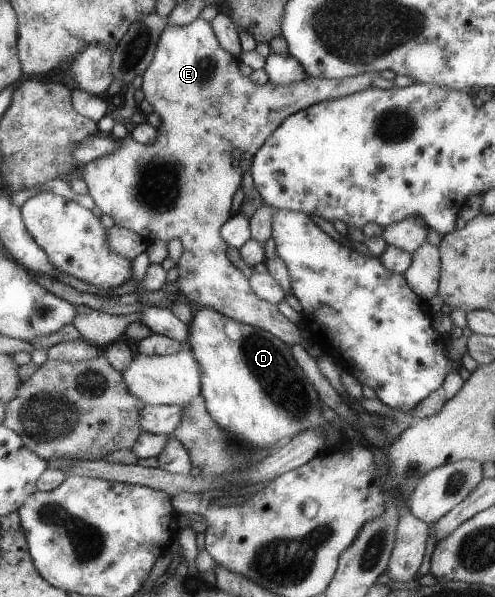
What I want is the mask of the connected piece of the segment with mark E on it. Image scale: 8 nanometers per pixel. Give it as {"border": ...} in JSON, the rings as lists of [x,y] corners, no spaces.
{"border":[[[198,17],[194,19],[194,21],[183,26],[170,26],[166,23],[165,28],[159,35],[157,47],[153,53],[153,59],[150,65],[145,69],[144,73],[142,73],[143,80],[141,82],[141,90],[143,91],[144,99],[150,104],[151,111],[160,118],[161,131],[157,132],[155,140],[148,145],[142,145],[130,139],[126,141],[124,146],[119,144],[110,155],[86,162],[78,171],[79,177],[86,183],[88,188],[87,194],[92,197],[96,207],[100,209],[102,214],[111,217],[115,225],[119,228],[124,228],[128,231],[137,233],[144,241],[146,241],[146,243],[148,243],[148,245],[153,241],[158,241],[158,239],[161,239],[165,243],[170,241],[170,239],[179,239],[182,245],[182,253],[176,264],[178,265],[176,289],[178,289],[178,292],[182,295],[185,295],[185,298],[188,299],[189,302],[195,302],[198,307],[206,306],[210,309],[215,309],[221,314],[225,314],[225,316],[230,319],[254,326],[261,330],[266,330],[268,333],[271,333],[274,337],[277,337],[280,341],[283,341],[288,345],[300,343],[301,336],[299,335],[296,326],[284,317],[284,315],[280,314],[278,309],[275,308],[275,305],[269,304],[267,301],[259,298],[253,290],[250,289],[249,280],[245,274],[229,260],[228,253],[230,244],[226,243],[225,239],[222,239],[220,231],[222,224],[226,223],[226,219],[230,217],[230,207],[232,207],[230,201],[232,201],[232,193],[234,193],[234,189],[240,185],[240,169],[230,165],[230,151],[232,151],[232,149],[238,149],[238,151],[240,151],[240,157],[252,157],[253,153],[265,143],[266,137],[272,135],[274,129],[280,127],[282,121],[288,119],[294,112],[309,108],[311,105],[320,103],[321,101],[331,100],[339,98],[340,96],[362,91],[369,87],[374,75],[371,73],[358,74],[357,76],[347,77],[344,80],[327,80],[324,78],[313,78],[308,76],[307,78],[288,85],[278,85],[268,81],[262,85],[256,85],[256,83],[250,81],[248,76],[244,77],[242,73],[226,73],[226,65],[228,65],[230,61],[232,61],[232,55],[224,51],[224,49],[220,49],[218,41],[216,41],[216,37],[214,37],[214,33],[212,33],[212,29],[210,29],[210,25],[208,25],[202,18]]]}

